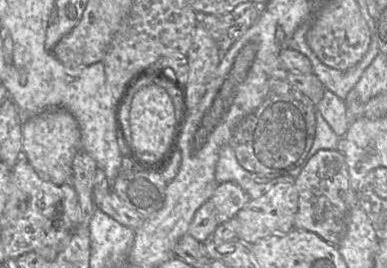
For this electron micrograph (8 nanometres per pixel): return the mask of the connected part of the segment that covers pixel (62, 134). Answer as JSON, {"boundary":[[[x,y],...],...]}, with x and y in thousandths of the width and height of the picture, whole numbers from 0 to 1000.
{"boundary":[[[142,403],[90,429],[57,466],[57,586],[114,672],[147,690],[181,683],[186,608],[207,563],[209,496],[194,437],[171,407]]]}

